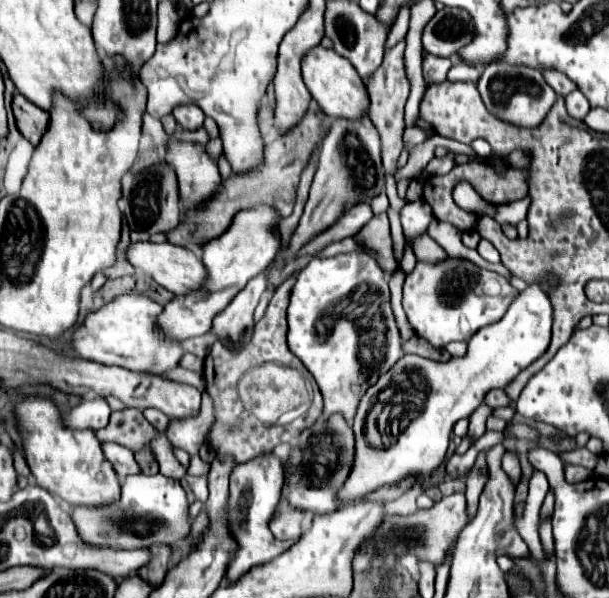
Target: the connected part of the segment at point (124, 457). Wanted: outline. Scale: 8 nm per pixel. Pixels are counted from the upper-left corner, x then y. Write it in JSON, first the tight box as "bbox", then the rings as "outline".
{"bbox":[103,443,139,477],"outline":[[[103,443],[103,453],[105,457],[113,463],[115,467],[115,473],[119,477],[127,477],[127,475],[135,475],[139,473],[139,465],[133,457],[133,451],[125,449],[123,445],[117,445],[117,443]]]}

